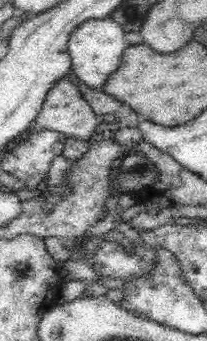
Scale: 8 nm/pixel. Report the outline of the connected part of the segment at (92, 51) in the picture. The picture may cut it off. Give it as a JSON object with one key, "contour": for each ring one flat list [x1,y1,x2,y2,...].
{"contour":[[89,19,77,27,67,41,67,51,71,57,71,70,87,87,101,89,121,64,125,48,129,45,124,38,123,28,113,19]]}

